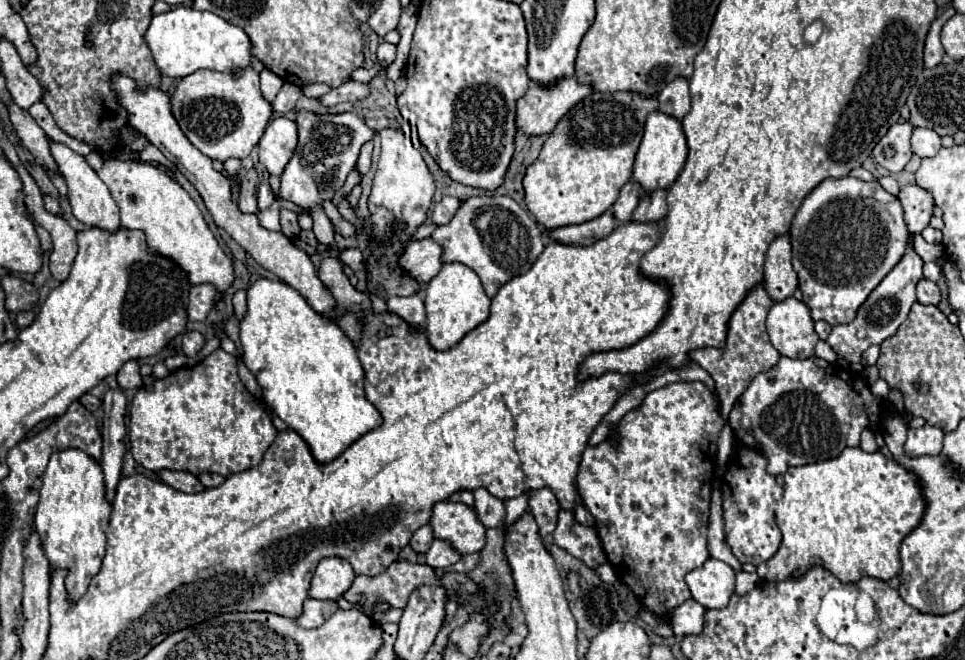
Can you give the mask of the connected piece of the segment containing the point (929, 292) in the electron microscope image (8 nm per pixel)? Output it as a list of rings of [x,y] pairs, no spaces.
[[[923,278],[917,284],[917,302],[919,304],[937,304],[939,300],[941,300],[941,292],[939,292],[937,284]]]

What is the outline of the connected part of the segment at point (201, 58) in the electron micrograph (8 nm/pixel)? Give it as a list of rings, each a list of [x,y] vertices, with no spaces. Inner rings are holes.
[[[177,6],[165,14],[153,16],[145,42],[153,54],[153,62],[161,74],[169,78],[185,78],[199,68],[215,72],[231,72],[237,66],[249,66],[251,42],[243,28],[225,22],[211,12],[199,12],[187,6]]]

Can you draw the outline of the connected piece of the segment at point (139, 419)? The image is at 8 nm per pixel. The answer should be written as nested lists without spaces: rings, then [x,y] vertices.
[[[217,348],[217,352],[213,352],[209,358],[193,368],[175,370],[175,374],[169,374],[163,380],[153,380],[151,384],[141,386],[131,402],[131,452],[141,466],[153,472],[169,468],[187,470],[195,476],[201,472],[231,476],[235,472],[257,466],[263,458],[263,452],[271,446],[275,434],[277,430],[269,420],[267,412],[239,380],[237,360],[223,348]]]

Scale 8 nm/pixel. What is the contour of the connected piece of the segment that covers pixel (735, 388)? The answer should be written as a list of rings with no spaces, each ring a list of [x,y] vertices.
[[[763,284],[755,286],[747,294],[747,298],[739,304],[739,308],[733,312],[733,316],[729,320],[727,346],[723,350],[703,348],[703,350],[691,352],[691,360],[697,362],[699,366],[703,366],[707,372],[711,372],[711,376],[715,380],[715,386],[717,386],[717,394],[723,400],[723,412],[721,414],[724,419],[724,426],[717,444],[717,459],[720,465],[729,460],[735,447],[733,430],[728,422],[735,400],[741,396],[741,392],[745,392],[745,388],[751,384],[751,380],[757,374],[767,372],[769,368],[773,368],[777,364],[777,358],[779,358],[779,354],[773,348],[773,344],[769,342],[769,336],[767,336],[767,330],[765,330],[765,318],[767,318],[767,312],[769,312],[771,304],[773,302],[767,296],[767,292],[763,290]]]

